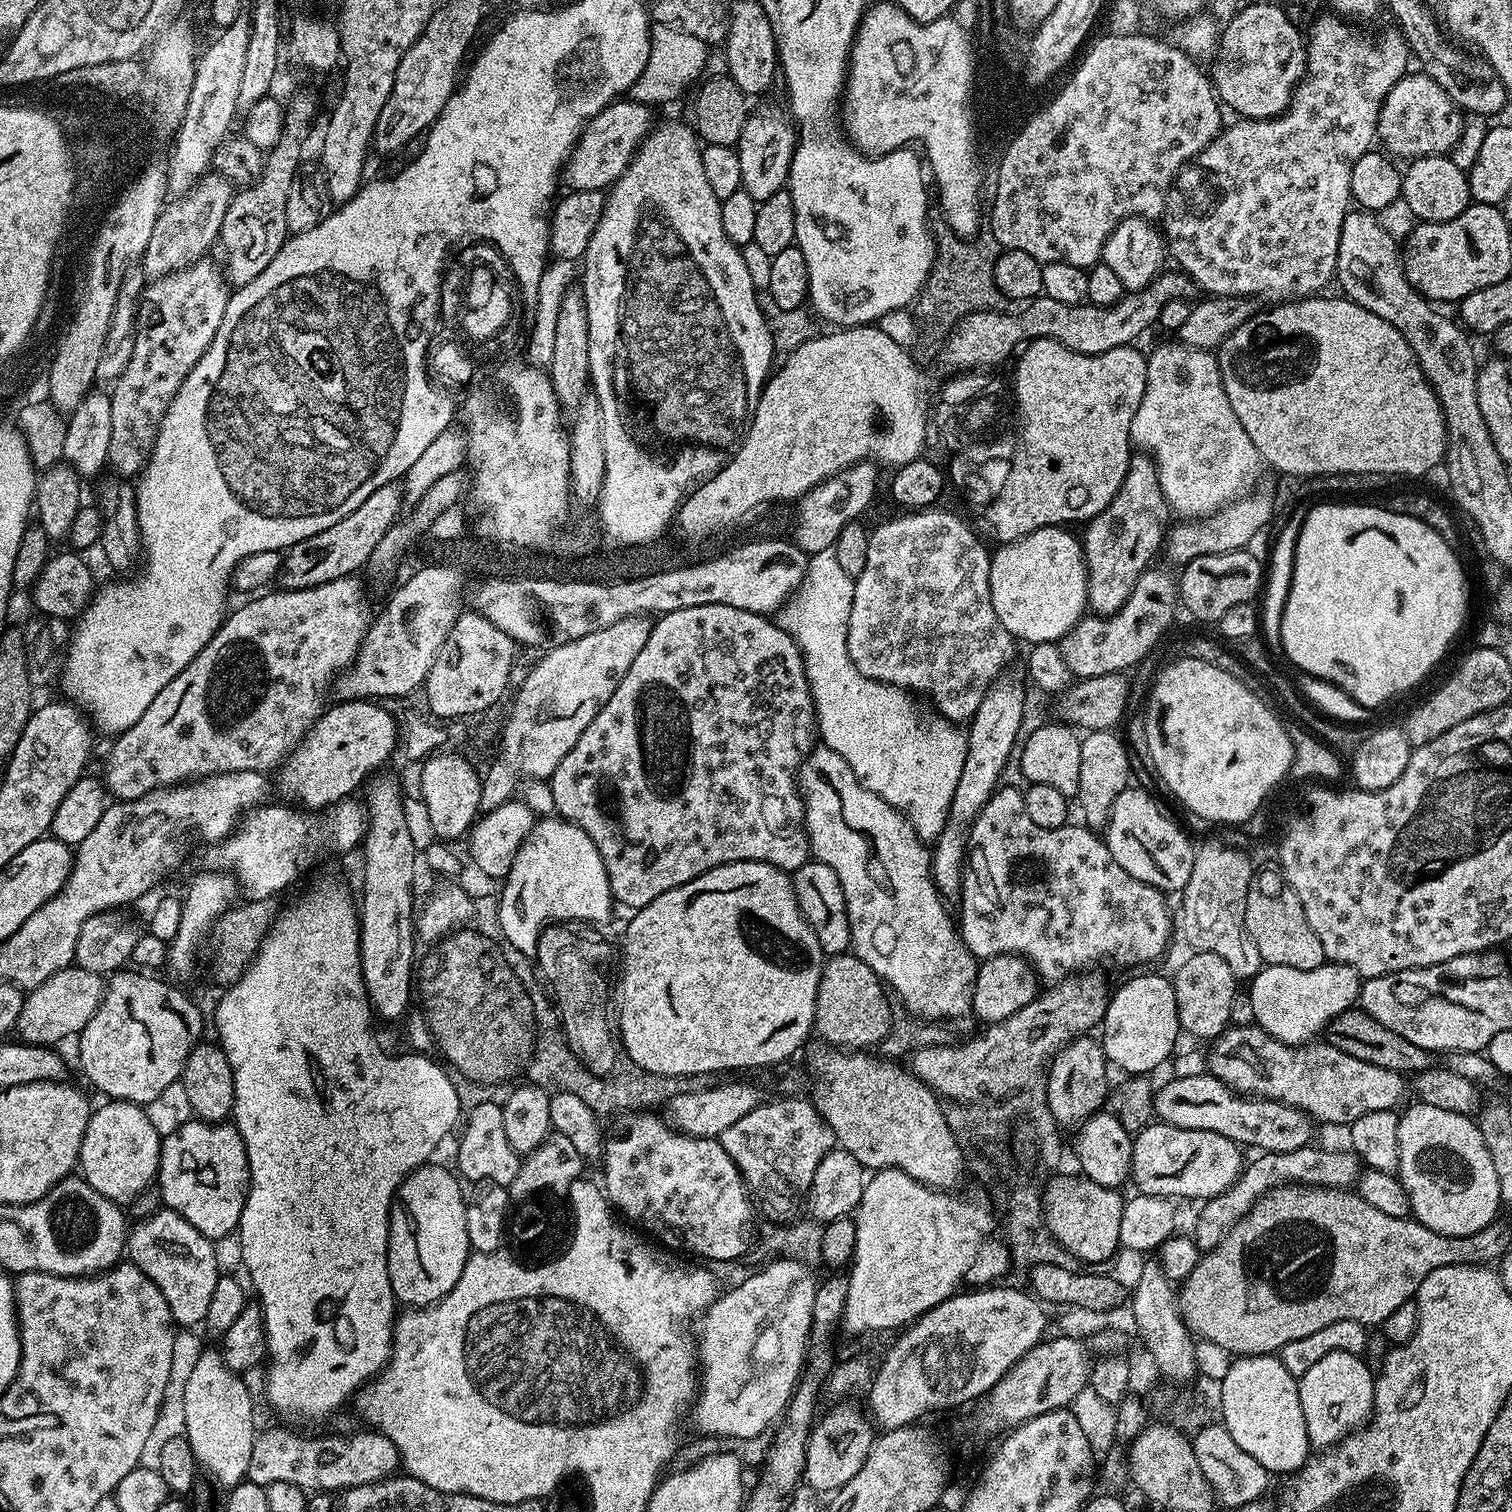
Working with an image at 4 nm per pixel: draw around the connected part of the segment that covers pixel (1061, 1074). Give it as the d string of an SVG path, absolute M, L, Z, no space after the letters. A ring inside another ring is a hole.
M1085 1034L1079 1036L1077 1040L1071 1040L1065 1048L1061 1048L1052 1057L1047 1065L1049 1108L1061 1129L1067 1130L1068 1127L1071 1129L1088 1120L1094 1113L1101 1111L1109 1099L1108 1071L1110 1071L1110 1065L1104 1054L1103 1043L1097 1037L1095 1040L1094 1037L1095 1035Z

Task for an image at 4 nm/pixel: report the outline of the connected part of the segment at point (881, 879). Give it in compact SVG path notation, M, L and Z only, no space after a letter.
M823 746L813 748L810 755L805 758L803 764L798 769L798 787L801 796L804 798L804 829L808 831L808 847L811 855L817 860L821 860L834 874L838 874L838 882L842 882L842 894L846 894L846 910L850 918L850 934L852 935L851 951L866 962L878 974L881 980L893 993L900 995L900 1000L916 1016L921 1016L924 1020L960 1020L972 1016L972 984L976 980L976 969L978 967L977 957L968 951L968 947L961 940L958 931L957 921L948 913L949 905L946 903L940 891L936 889L936 883L932 880L932 854L929 845L917 836L914 826L904 817L899 810L890 807L878 794L866 790L862 782L846 766L846 758L842 754L834 754L834 750Z

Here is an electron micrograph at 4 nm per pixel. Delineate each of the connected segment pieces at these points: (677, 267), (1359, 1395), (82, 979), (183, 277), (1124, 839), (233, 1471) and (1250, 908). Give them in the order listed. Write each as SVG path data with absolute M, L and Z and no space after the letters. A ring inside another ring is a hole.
M678 121L669 124L657 123L652 131L644 137L644 141L636 150L636 155L626 166L626 170L607 193L604 209L600 215L598 226L590 238L582 257L582 287L586 302L586 318L590 322L590 381L594 395L600 399L600 405L605 410L617 407L618 392L612 389L612 379L617 379L616 351L624 351L624 364L629 364L632 372L636 372L636 385L641 397L652 396L656 400L654 419L660 420L660 428L664 432L672 432L672 436L692 436L692 440L732 440L732 432L740 428L740 420L747 418L748 404L756 404L762 394L768 377L773 371L774 349L769 323L758 306L757 289L754 282L750 282L750 270L746 270L746 258L741 245L730 242L726 238L726 230L722 230L722 210L720 201L710 190L710 182L706 182L706 173L702 170L701 141L695 131Z
M1331 1352L1298 1378L1302 1418L1306 1418L1306 1434L1313 1449L1331 1448L1347 1433L1363 1428L1372 1414L1374 1372L1354 1352Z
M69 966L58 970L46 982L31 989L24 997L22 1014L18 1014L15 1035L25 1044L56 1046L59 1040L67 1036L75 1037L94 1018L98 1006L104 1001L106 980L103 975L91 973L82 967Z
M211 259L197 260L187 268L171 272L160 280L151 281L142 293L136 309L136 341L134 342L134 358L130 358L130 366L122 370L122 374L111 385L110 395L110 450L108 464L115 475L125 478L135 477L143 473L156 435L160 429L162 418L174 398L178 394L178 386L194 370L198 358L214 342L214 334L218 334L218 326L222 326L222 318L226 314L226 306L230 295L230 285L224 279L223 271L214 268Z
M1130 786L1122 794L1118 794L1108 815L1106 843L1114 862L1118 862L1118 866L1122 866L1126 874L1138 878L1138 882L1146 882L1159 888L1165 894L1180 894L1183 893L1186 882L1190 882L1190 870L1194 870L1196 848L1188 841L1187 834L1152 800L1155 800L1153 793L1146 792L1139 786Z
M212 1350L212 1352L204 1352L192 1364L192 1369L188 1372L188 1377L184 1380L184 1428L182 1428L183 1435L188 1437L190 1442L190 1450L194 1450L194 1458L197 1465L201 1469L208 1471L208 1476L217 1484L221 1490L233 1488L235 1484L239 1484L241 1480L245 1479L248 1474L248 1467L250 1466L250 1450L254 1450L254 1442L258 1435L258 1427L256 1428L256 1412L252 1409L252 1392L243 1384L241 1373L230 1370L230 1366L226 1366L224 1357L220 1355L219 1351Z
M1272 868L1252 873L1250 890L1246 894L1246 930L1254 946L1258 946L1258 954L1264 964L1294 966L1294 970L1314 970L1326 960L1322 942L1318 942L1318 934L1310 930L1306 910L1302 910L1302 902L1298 902L1298 894L1294 894L1284 873Z

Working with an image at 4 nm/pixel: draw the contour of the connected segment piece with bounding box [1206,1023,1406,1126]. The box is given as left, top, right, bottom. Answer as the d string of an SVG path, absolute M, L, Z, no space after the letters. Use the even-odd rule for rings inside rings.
M1255 1023L1229 1026L1221 1036L1211 1041L1209 1052L1206 1052L1206 1068L1217 1076L1233 1092L1246 1096L1259 1096L1261 1100L1277 1100L1305 1112L1313 1121L1325 1120L1328 1124L1351 1126L1362 1114L1370 1110L1395 1109L1396 1103L1406 1092L1406 1080L1399 1072L1391 1072L1382 1066L1362 1062L1327 1042L1309 1042L1306 1044L1284 1044L1270 1034L1266 1034Z

